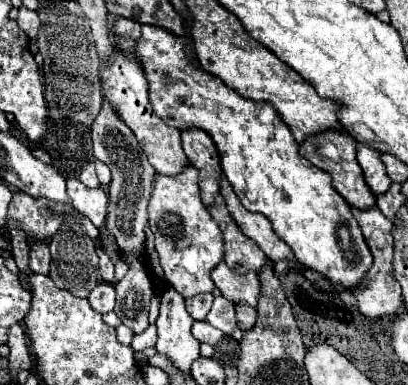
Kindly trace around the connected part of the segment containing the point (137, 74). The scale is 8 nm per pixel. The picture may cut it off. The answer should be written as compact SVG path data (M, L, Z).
M115 44L115 56L111 58L111 68L109 68L109 72L99 74L99 78L101 78L101 86L103 86L103 96L111 102L111 106L117 112L121 112L121 118L125 120L125 124L135 132L151 166L163 176L181 174L185 170L185 166L189 166L189 160L181 148L181 132L177 128L167 126L153 112L153 106L149 104L149 98L147 98L145 74L141 70L141 66L137 66L137 60L131 56L131 52L121 50Z

